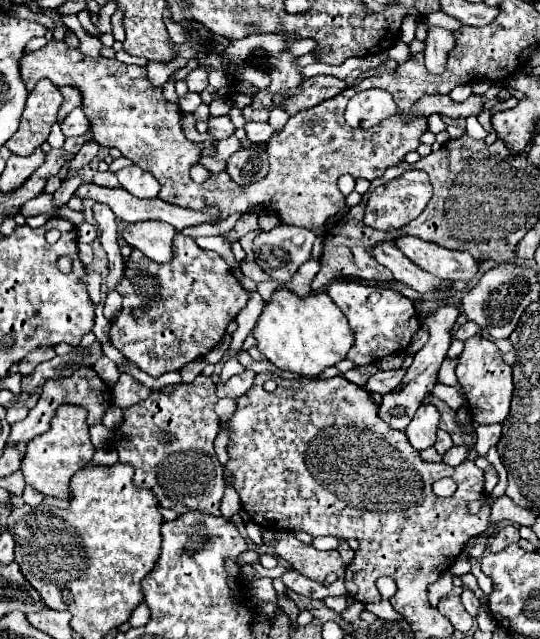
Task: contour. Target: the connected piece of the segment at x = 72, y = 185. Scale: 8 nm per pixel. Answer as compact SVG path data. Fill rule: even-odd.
M73 176L73 178L67 180L67 182L63 182L61 188L53 194L53 204L55 204L57 208L65 206L65 204L71 200L71 196L73 196L73 192L77 190L79 184L81 184L81 180L77 180L77 176Z

